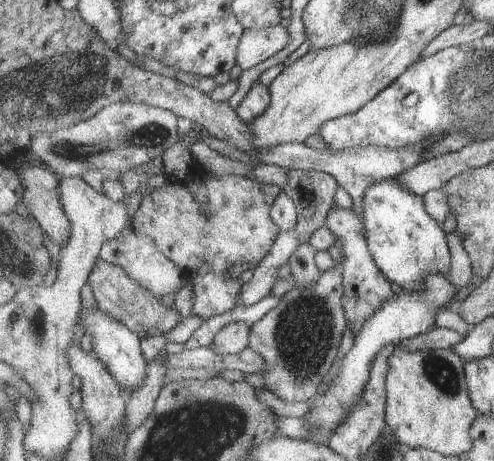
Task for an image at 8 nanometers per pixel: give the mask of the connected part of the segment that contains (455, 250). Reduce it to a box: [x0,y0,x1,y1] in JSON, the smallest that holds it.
[447,230,476,290]

